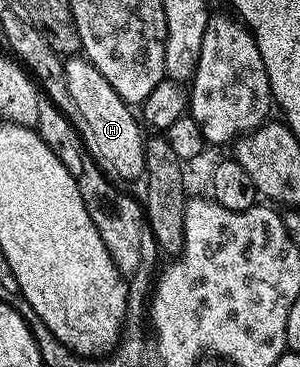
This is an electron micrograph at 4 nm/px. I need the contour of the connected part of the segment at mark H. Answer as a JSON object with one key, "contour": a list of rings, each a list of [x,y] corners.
{"contour":[[[73,55],[65,61],[65,78],[67,79],[67,91],[71,94],[71,99],[75,102],[77,114],[85,120],[85,128],[81,133],[82,139],[89,151],[89,156],[94,162],[100,163],[110,174],[118,173],[125,181],[133,181],[142,176],[145,171],[145,142],[146,134],[141,134],[143,130],[142,122],[138,114],[124,101],[119,99],[115,87],[99,75],[99,71],[84,55]]]}

